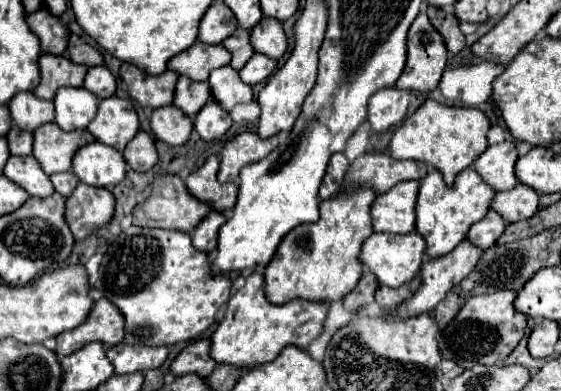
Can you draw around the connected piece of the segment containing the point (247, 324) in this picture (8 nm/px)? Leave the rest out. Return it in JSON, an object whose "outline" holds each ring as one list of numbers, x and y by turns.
{"outline":[[252,272,246,278,244,288,230,296,224,318,210,338,210,354,218,364,232,364,236,368,250,370,254,366,272,362,286,346,294,344,306,350,308,344,322,334,326,314,328,304,324,302,292,300,282,306,270,304,264,296,264,276]]}

